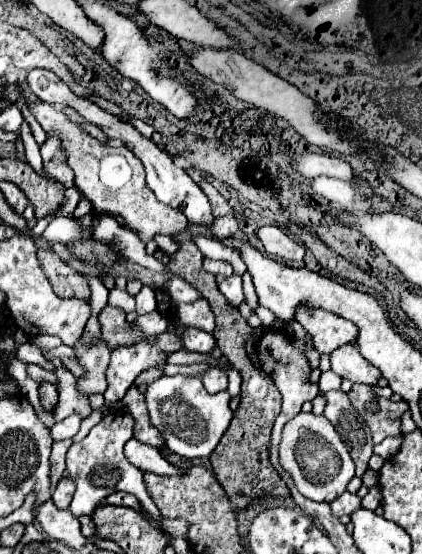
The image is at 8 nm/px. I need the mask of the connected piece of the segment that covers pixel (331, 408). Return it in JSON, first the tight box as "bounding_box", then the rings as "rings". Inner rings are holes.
{"bounding_box":[319,389,373,477],"rings":[[[341,389],[327,391],[327,393],[319,391],[319,395],[323,395],[327,401],[323,415],[331,421],[331,425],[335,425],[335,431],[345,441],[355,461],[355,475],[361,477],[367,471],[369,457],[373,455],[373,441],[367,423],[363,421],[363,417],[357,415],[347,393],[343,393]]]}

